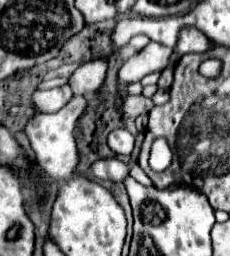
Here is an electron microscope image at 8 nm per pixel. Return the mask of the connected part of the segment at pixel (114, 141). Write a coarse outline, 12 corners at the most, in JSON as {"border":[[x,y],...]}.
{"border":[[123,127],[109,133],[117,155],[131,155],[135,137]]}

